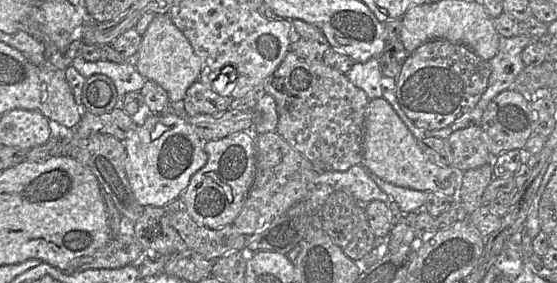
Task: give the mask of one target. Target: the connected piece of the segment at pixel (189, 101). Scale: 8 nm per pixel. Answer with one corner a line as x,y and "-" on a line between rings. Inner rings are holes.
197,80
187,89
181,102
181,108
190,116
219,115
229,110
232,100
230,97
222,96
207,88

